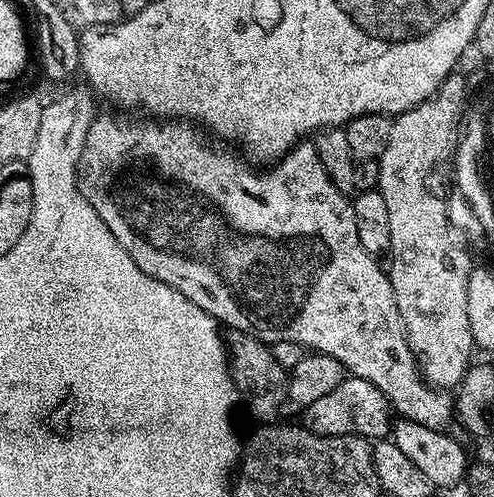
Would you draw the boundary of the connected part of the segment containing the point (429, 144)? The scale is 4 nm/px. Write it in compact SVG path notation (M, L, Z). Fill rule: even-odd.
M456 71L449 74L428 101L422 101L417 107L398 114L392 120L389 147L385 147L378 159L378 191L385 199L386 209L389 210L389 276L393 299L397 303L397 311L401 315L409 347L415 352L415 360L419 362L419 372L423 374L423 380L440 391L451 391L458 386L467 366L472 364L471 349L476 348L467 314L467 287L471 274L465 261L468 255L465 253L465 243L459 241L457 247L457 239L453 237L463 233L447 225L443 213L443 199L453 189L455 158L464 130L465 114L475 100L474 96L469 94L469 81L466 81L461 73Z

